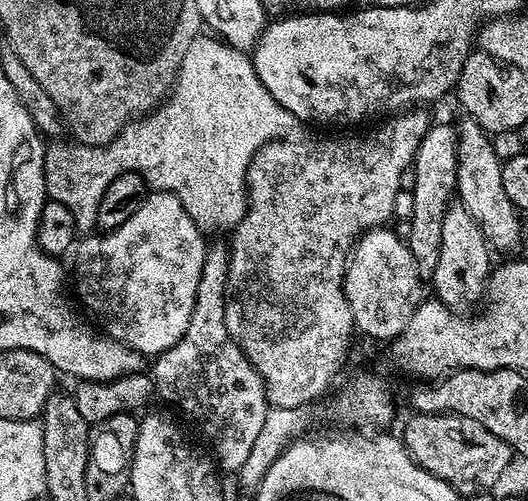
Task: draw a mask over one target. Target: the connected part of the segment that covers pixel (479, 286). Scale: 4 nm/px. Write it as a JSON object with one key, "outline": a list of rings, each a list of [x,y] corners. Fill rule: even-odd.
{"outline":[[[460,203],[450,204],[443,215],[443,243],[439,243],[439,263],[435,266],[431,284],[436,300],[441,301],[454,313],[464,314],[477,300],[484,298],[489,284],[491,264],[489,265],[491,246],[479,231],[471,211]]]}

